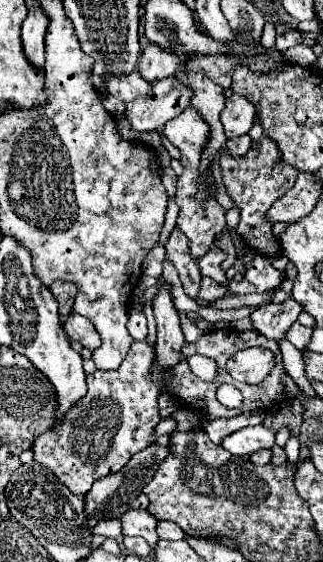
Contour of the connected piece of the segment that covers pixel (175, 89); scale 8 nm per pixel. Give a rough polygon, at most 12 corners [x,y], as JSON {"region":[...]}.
{"region":[[176,77],[154,81],[126,105],[134,131],[160,131],[190,107],[192,89]]}

